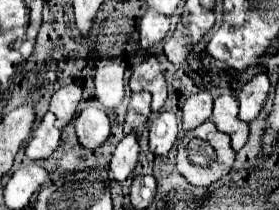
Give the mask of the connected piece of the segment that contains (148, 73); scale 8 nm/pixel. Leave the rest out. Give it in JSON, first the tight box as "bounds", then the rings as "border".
{"bounds":[129,54,167,112],"border":[[[153,54],[147,56],[147,60],[141,62],[133,70],[131,80],[129,80],[129,88],[133,92],[141,92],[141,90],[151,92],[153,94],[153,102],[151,102],[153,112],[159,112],[159,108],[165,104],[165,100],[167,100],[167,82],[165,82],[165,78],[161,74],[161,68],[159,68],[159,62]]]}

